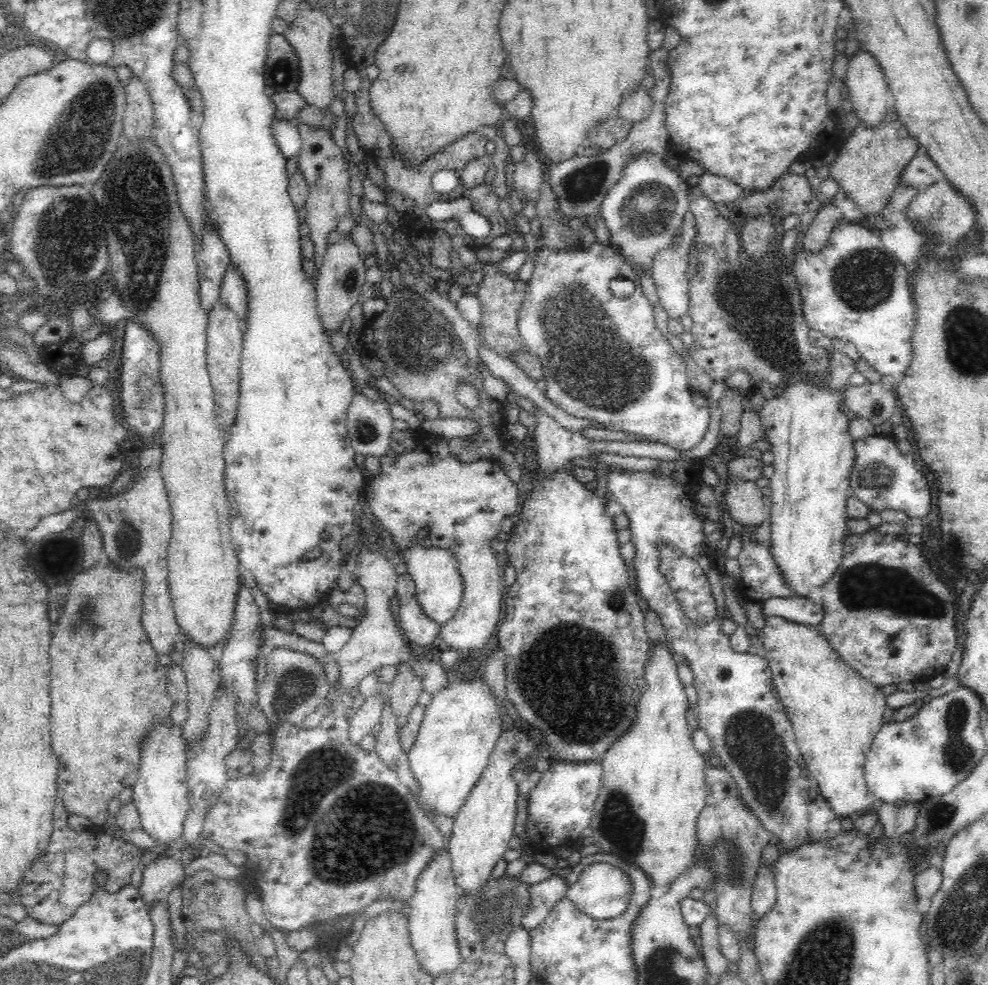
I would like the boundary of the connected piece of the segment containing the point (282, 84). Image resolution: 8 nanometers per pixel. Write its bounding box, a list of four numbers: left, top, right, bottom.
[265,34,300,91]

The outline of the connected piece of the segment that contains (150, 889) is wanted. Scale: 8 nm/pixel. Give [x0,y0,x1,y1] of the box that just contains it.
[138,857,184,912]

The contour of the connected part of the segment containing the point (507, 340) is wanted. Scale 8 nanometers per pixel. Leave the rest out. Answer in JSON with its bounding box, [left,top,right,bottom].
[476,263,528,360]

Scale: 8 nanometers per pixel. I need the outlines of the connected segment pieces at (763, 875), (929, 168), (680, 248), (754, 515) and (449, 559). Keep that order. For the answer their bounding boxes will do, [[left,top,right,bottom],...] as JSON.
[[751,864,777,922],[898,147,946,190],[651,211,697,320],[726,479,769,531],[400,543,464,625]]

